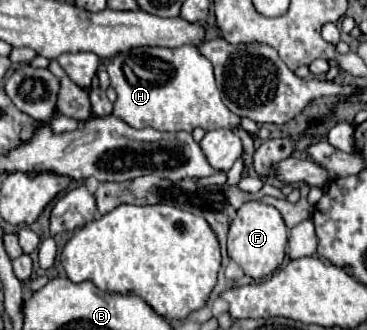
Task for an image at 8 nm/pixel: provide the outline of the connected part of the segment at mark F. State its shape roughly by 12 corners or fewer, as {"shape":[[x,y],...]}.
{"shape":[[262,201],[238,209],[228,255],[252,279],[284,261],[288,227]]}

